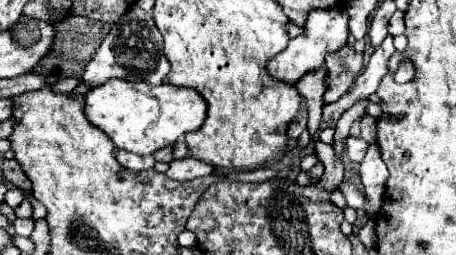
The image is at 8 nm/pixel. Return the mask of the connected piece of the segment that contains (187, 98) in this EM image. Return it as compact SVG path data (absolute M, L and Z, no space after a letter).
M108 80L86 94L86 118L106 132L116 148L134 154L154 154L164 146L176 144L184 134L196 132L208 114L208 104L192 88L172 84L148 86L132 84L126 80Z

